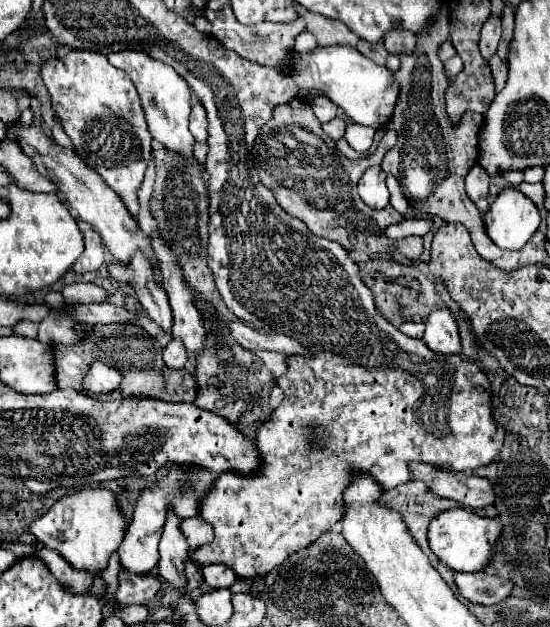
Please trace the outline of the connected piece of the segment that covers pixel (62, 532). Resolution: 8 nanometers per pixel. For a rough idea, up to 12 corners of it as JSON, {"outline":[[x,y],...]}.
{"outline":[[87,488],[29,526],[99,576],[125,536],[115,494]]}

